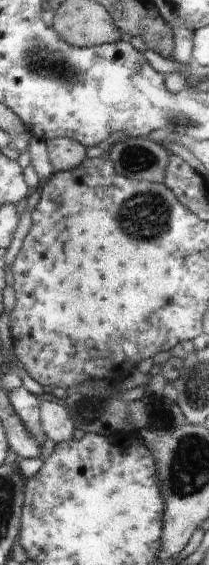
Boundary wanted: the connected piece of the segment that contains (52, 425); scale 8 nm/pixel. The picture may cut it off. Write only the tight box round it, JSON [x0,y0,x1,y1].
[40,400,76,444]

